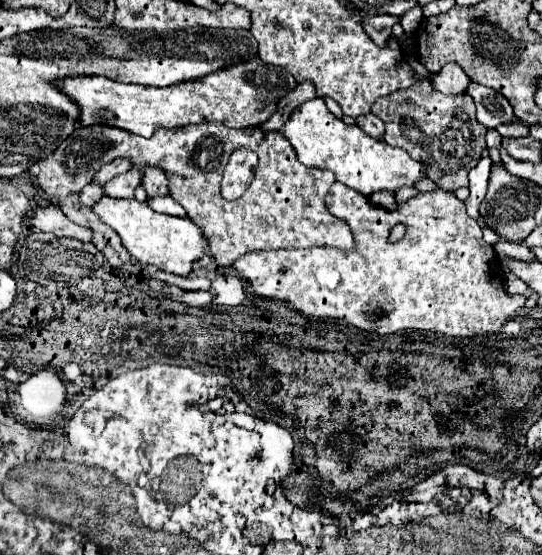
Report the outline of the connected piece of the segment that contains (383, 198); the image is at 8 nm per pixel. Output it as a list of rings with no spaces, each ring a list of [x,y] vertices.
[[[379,191],[369,197],[369,201],[373,205],[379,205],[388,209],[396,209],[398,207],[397,201],[394,199],[394,195],[388,191]]]

